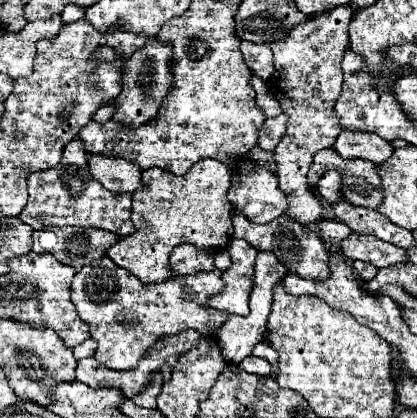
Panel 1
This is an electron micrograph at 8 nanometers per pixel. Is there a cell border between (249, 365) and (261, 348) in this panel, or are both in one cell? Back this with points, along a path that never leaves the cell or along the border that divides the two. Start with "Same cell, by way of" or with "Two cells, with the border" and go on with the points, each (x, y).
Two cells, with the border (252, 355), (263, 358), (264, 360), (267, 360), (270, 363), (271, 375)

